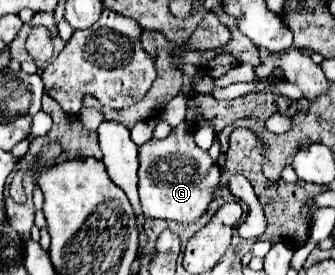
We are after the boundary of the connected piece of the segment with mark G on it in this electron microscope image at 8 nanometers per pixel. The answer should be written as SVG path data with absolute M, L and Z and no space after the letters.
M188 124L172 128L164 140L148 140L138 152L138 192L146 218L164 218L174 222L196 222L212 204L220 188L220 166L194 142L194 130Z

